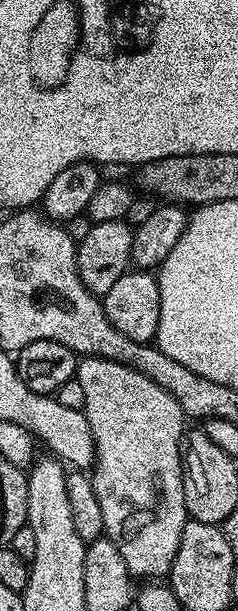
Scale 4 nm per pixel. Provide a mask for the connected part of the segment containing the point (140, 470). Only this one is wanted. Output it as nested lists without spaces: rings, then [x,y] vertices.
[[[83,357],[79,359],[79,370],[77,378],[81,381],[81,390],[85,392],[85,405],[82,412],[87,416],[89,429],[93,429],[93,441],[95,442],[95,462],[91,484],[97,493],[97,501],[101,501],[101,517],[103,518],[103,530],[106,538],[111,539],[117,549],[121,549],[121,557],[125,557],[125,565],[129,565],[129,573],[139,581],[159,581],[170,576],[173,557],[177,557],[177,545],[181,545],[181,529],[185,529],[188,521],[187,506],[185,505],[185,489],[183,488],[183,456],[181,444],[185,434],[185,416],[181,405],[161,385],[157,385],[142,375],[137,369],[129,368],[124,363],[111,361],[109,359],[96,359],[94,357]]]

